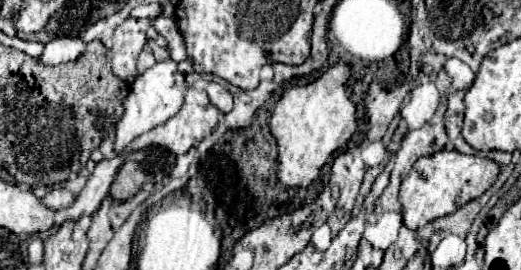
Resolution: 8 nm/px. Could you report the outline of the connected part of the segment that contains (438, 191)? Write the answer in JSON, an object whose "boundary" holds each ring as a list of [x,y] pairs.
{"boundary":[[[440,150],[436,154],[418,158],[410,174],[402,180],[400,194],[398,194],[402,204],[404,224],[410,230],[416,230],[426,222],[432,222],[440,216],[456,212],[460,206],[482,196],[494,184],[498,172],[500,172],[500,166],[494,160],[468,156],[458,150]]]}

